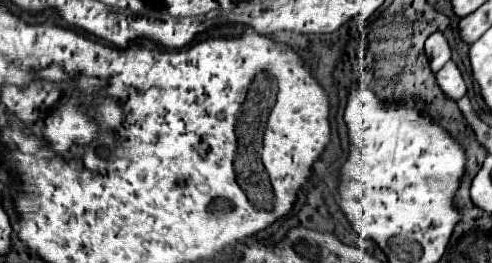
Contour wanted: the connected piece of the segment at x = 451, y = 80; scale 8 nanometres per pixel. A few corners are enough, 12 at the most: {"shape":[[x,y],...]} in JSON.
{"shape":[[452,60],[436,72],[438,84],[448,98],[466,94],[458,66]]}

